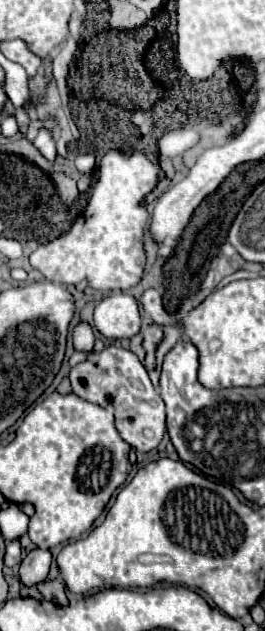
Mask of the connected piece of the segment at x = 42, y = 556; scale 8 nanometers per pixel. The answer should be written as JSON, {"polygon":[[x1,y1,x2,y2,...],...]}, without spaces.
{"polygon":[[33,549,21,563,19,569,21,583,27,587,41,583,49,573,49,565,51,565,51,553,45,549]]}

